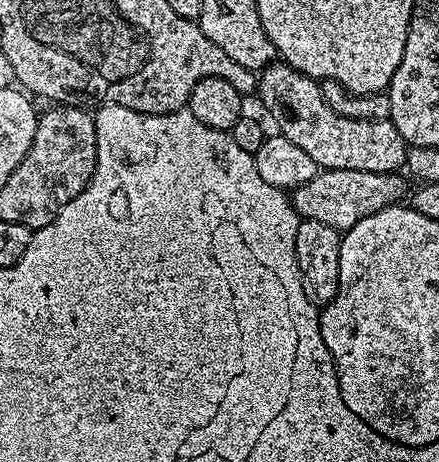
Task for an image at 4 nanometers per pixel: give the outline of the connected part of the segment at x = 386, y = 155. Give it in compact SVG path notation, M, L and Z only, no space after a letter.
M277 60L259 71L258 94L260 102L276 121L275 129L286 140L298 144L314 160L317 167L326 170L353 170L354 172L382 172L391 174L404 166L408 146L404 137L394 128L391 120L371 122L354 120L337 114L331 105L320 103L320 86L317 79L306 76Z

